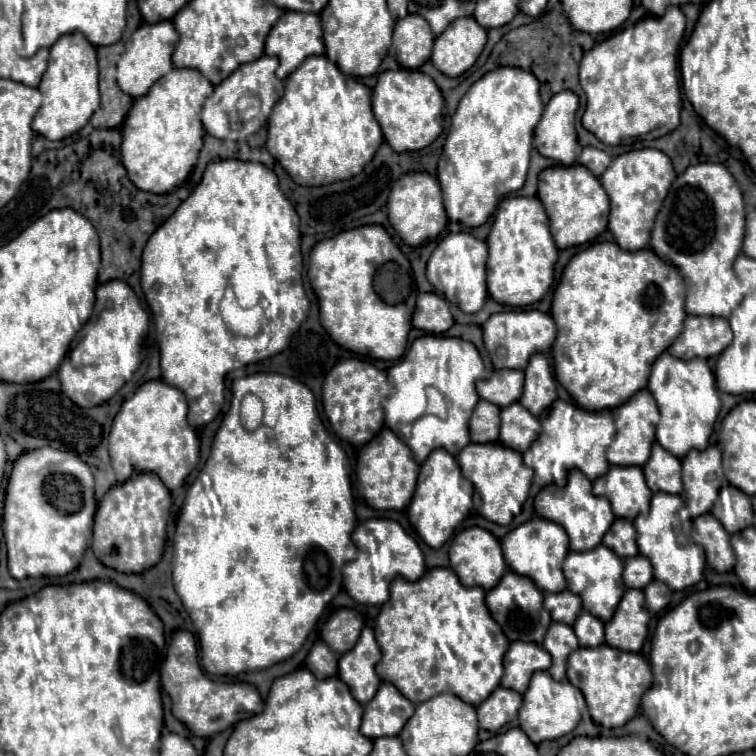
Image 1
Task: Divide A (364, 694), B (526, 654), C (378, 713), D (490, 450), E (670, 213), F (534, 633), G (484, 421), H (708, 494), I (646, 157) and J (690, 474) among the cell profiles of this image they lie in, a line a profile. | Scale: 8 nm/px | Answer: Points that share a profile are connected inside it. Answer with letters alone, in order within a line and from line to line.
A
B
C
D
E
F
G
H J
I

